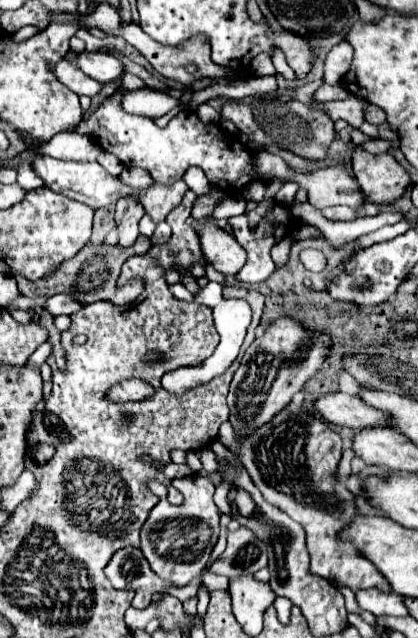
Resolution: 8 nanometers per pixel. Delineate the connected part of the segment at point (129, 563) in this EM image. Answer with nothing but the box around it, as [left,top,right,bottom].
[105,548,203,608]

